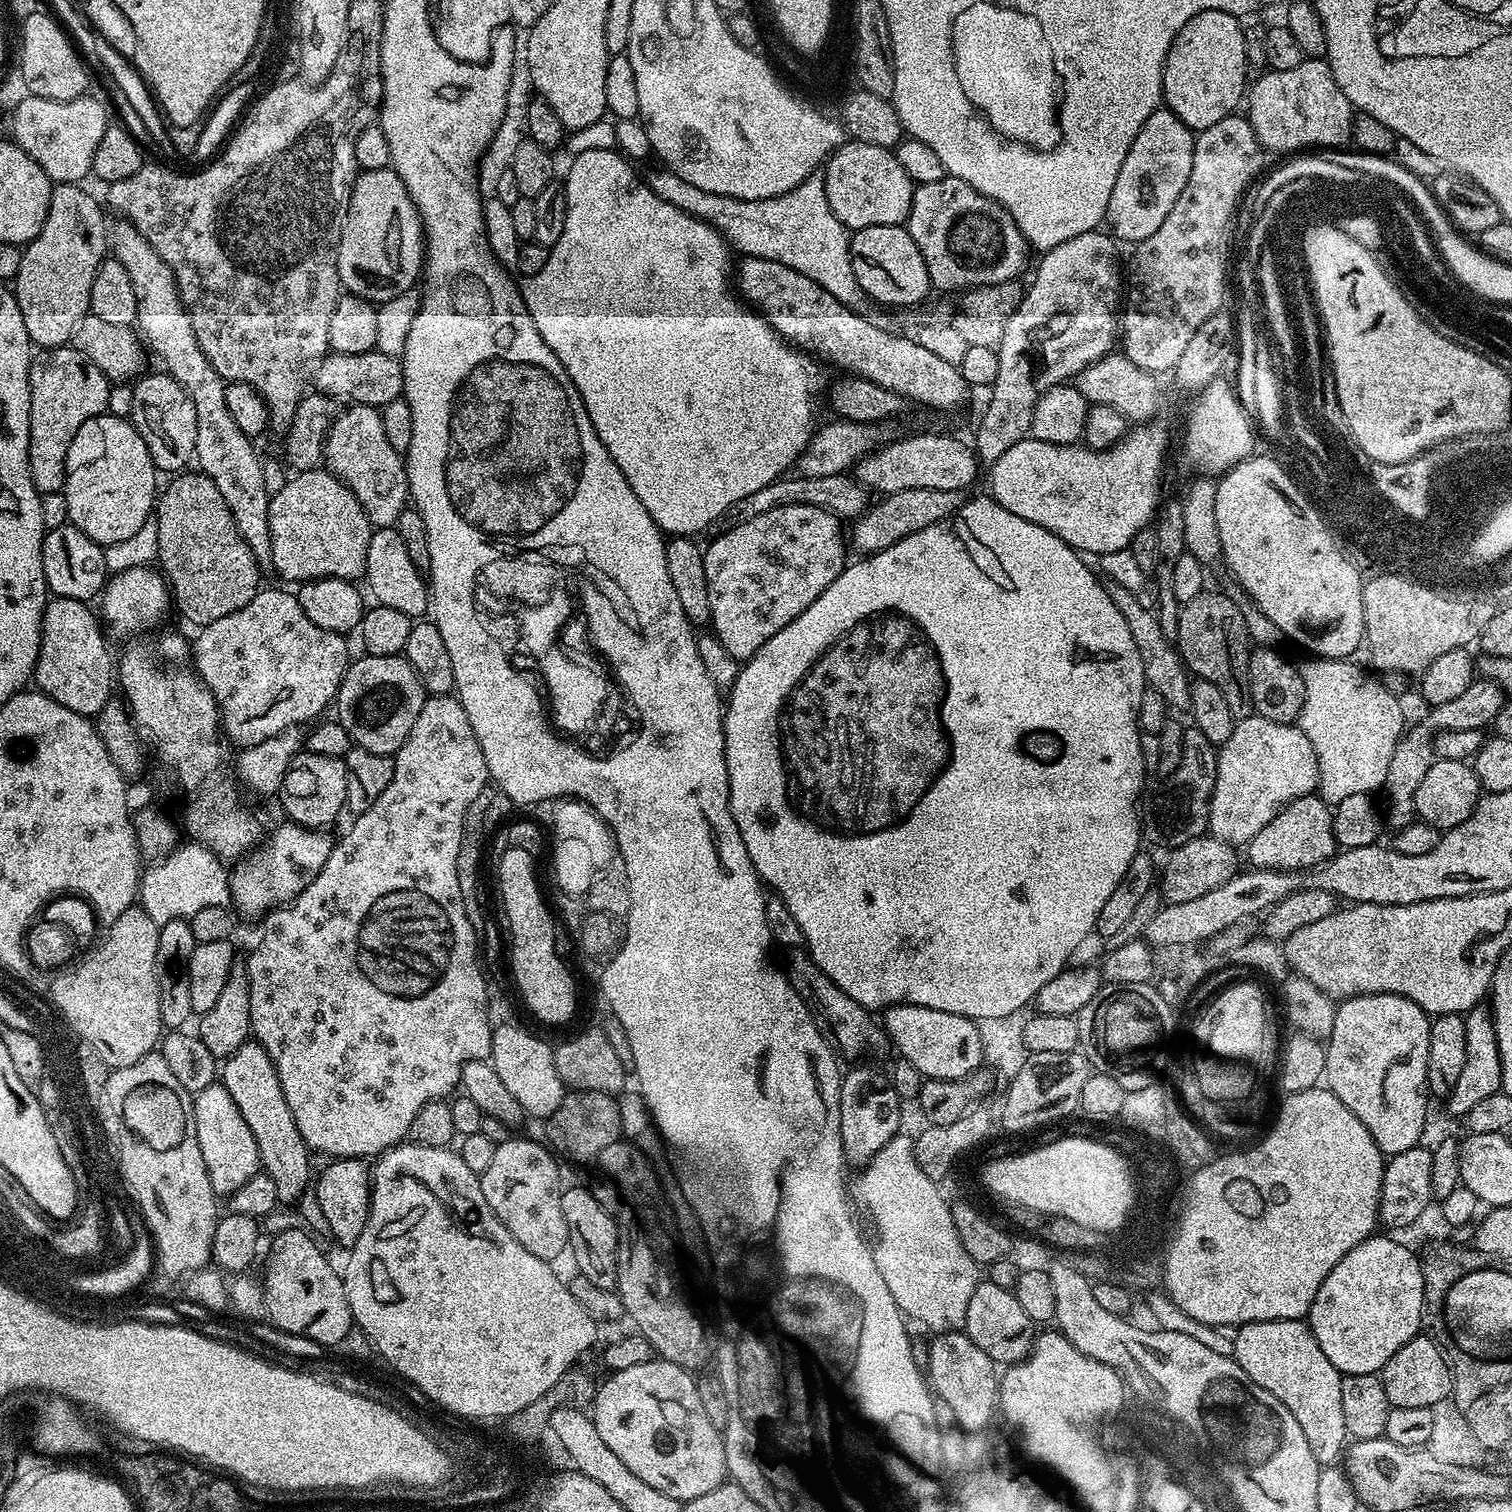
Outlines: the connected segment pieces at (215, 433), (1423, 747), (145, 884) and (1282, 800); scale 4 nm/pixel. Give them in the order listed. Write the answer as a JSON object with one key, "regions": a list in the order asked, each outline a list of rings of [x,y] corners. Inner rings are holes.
{"regions":[[[[120,218],[115,222],[117,224],[110,228],[110,252],[115,260],[126,266],[126,274],[130,274],[130,282],[134,282],[139,335],[152,352],[156,351],[164,359],[163,367],[169,376],[179,382],[182,390],[190,394],[190,402],[194,402],[194,414],[198,414],[195,463],[199,471],[206,473],[214,486],[218,486],[222,498],[226,498],[226,506],[230,506],[232,517],[238,526],[238,534],[242,534],[254,558],[261,566],[271,565],[268,513],[270,487],[268,488],[268,480],[264,477],[264,464],[252,445],[255,444],[253,437],[238,430],[238,422],[234,422],[226,407],[226,382],[220,377],[218,370],[210,366],[206,354],[202,352],[202,346],[198,346],[190,314],[184,309],[176,276],[170,266],[162,262],[154,246],[150,246],[150,242],[146,242],[140,231],[127,220]]],[[[1483,678],[1473,679],[1472,685],[1458,694],[1451,702],[1442,702],[1429,707],[1428,716],[1424,716],[1416,725],[1409,727],[1397,742],[1393,756],[1389,759],[1389,772],[1386,774],[1383,787],[1388,790],[1388,796],[1392,799],[1392,809],[1386,812],[1386,820],[1393,829],[1399,830],[1413,823],[1414,805],[1418,782],[1426,776],[1426,770],[1432,765],[1434,759],[1434,741],[1441,732],[1453,732],[1454,730],[1470,730],[1478,728],[1487,729],[1495,721],[1500,709],[1504,707],[1506,697],[1504,691],[1494,682]]],[[[181,843],[175,852],[141,875],[138,904],[156,924],[188,920],[198,910],[206,910],[206,906],[225,906],[231,901],[230,872],[225,861],[202,844],[187,843]]],[[[1251,715],[1236,721],[1234,734],[1219,745],[1216,757],[1216,785],[1212,791],[1212,805],[1208,819],[1208,832],[1233,846],[1246,846],[1290,802],[1311,796],[1320,782],[1318,758],[1309,738],[1296,724],[1270,722],[1265,716]]]]}

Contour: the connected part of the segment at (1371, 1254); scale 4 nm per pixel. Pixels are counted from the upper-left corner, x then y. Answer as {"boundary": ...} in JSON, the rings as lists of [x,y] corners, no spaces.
{"boundary":[[[1373,1234],[1347,1254],[1330,1270],[1322,1282],[1314,1302],[1310,1306],[1306,1323],[1312,1329],[1322,1354],[1330,1358],[1334,1367],[1345,1376],[1350,1374],[1379,1373],[1388,1359],[1406,1342],[1418,1335],[1424,1318],[1424,1275],[1420,1265],[1421,1257],[1416,1256],[1404,1244],[1388,1236]]]}

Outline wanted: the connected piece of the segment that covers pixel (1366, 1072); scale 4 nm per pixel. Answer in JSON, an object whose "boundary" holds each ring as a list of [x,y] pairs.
{"boundary":[[[1379,992],[1365,996],[1351,996],[1336,1004],[1334,1030],[1328,1036],[1326,1047],[1326,1070],[1324,1080],[1329,1092],[1337,1096],[1370,1130],[1370,1138],[1391,1158],[1410,1150],[1421,1143],[1424,1136],[1424,1123],[1428,1120],[1428,1055],[1430,1054],[1430,1030],[1432,1020],[1410,998]]]}

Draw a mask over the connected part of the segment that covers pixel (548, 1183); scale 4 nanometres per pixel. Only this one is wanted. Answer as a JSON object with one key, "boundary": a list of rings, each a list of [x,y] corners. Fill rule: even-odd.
{"boundary":[[[516,1138],[497,1144],[490,1167],[479,1173],[480,1189],[498,1222],[502,1222],[502,1226],[506,1226],[506,1230],[510,1230],[534,1258],[556,1262],[563,1252],[565,1255],[569,1251],[566,1217],[562,1214],[560,1197],[562,1183],[557,1157],[541,1144],[536,1140]]]}

